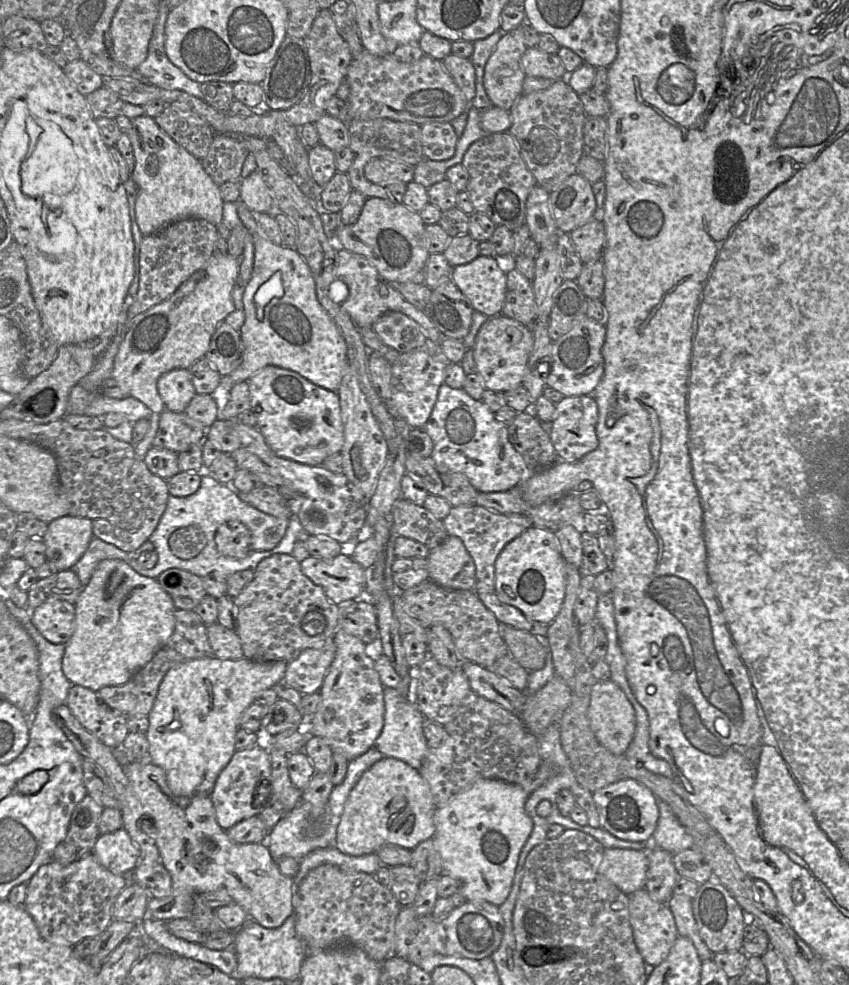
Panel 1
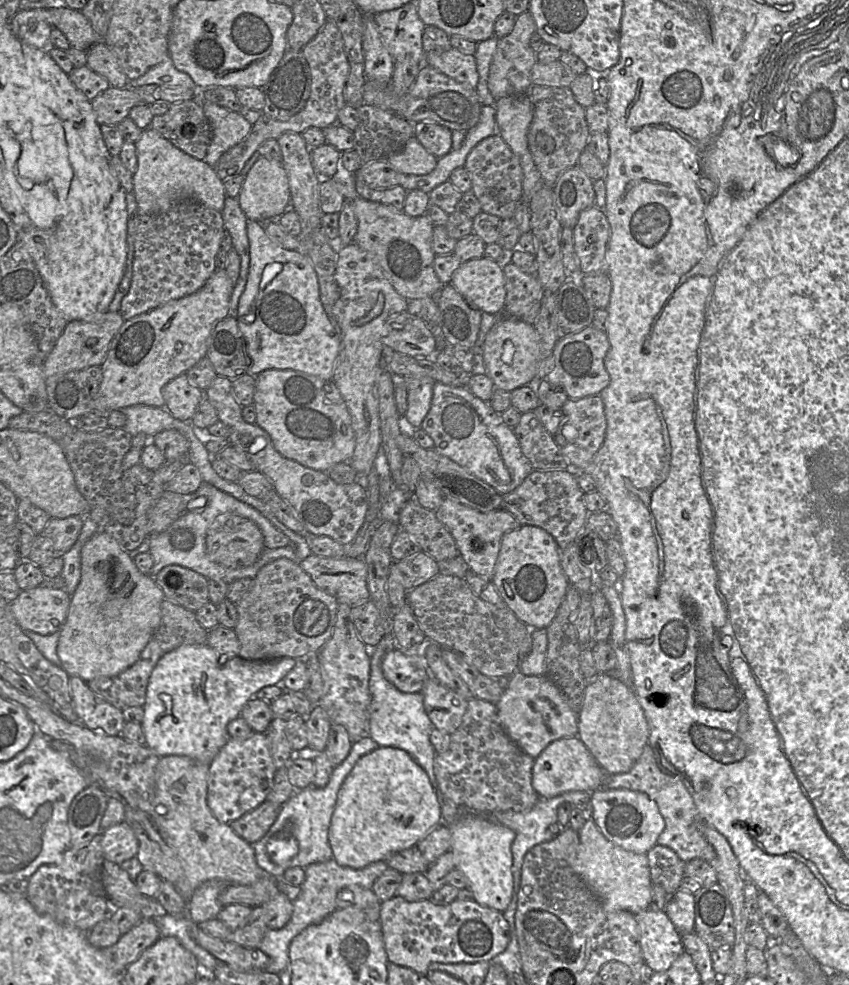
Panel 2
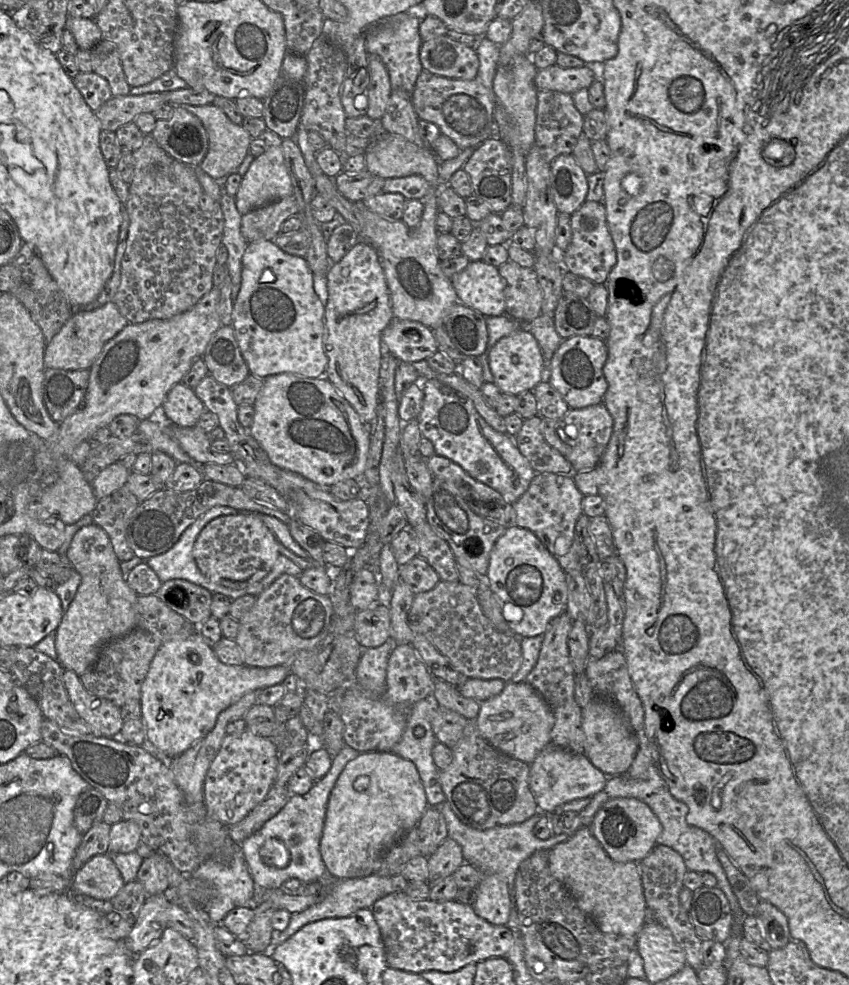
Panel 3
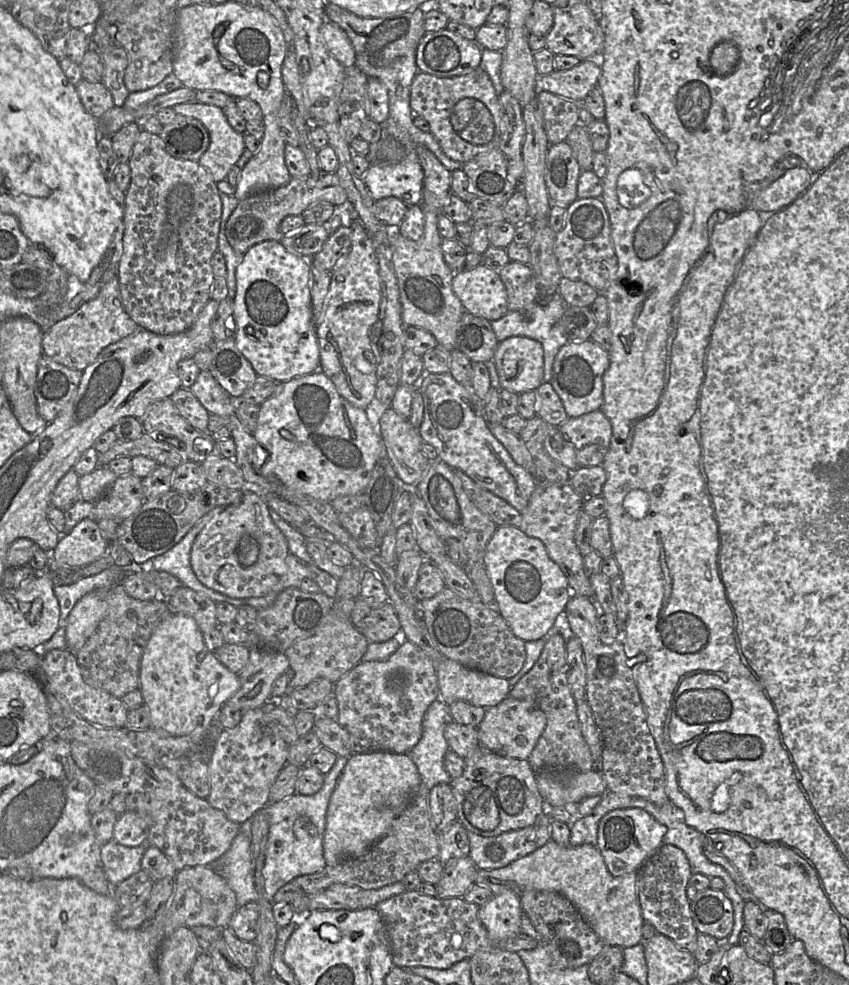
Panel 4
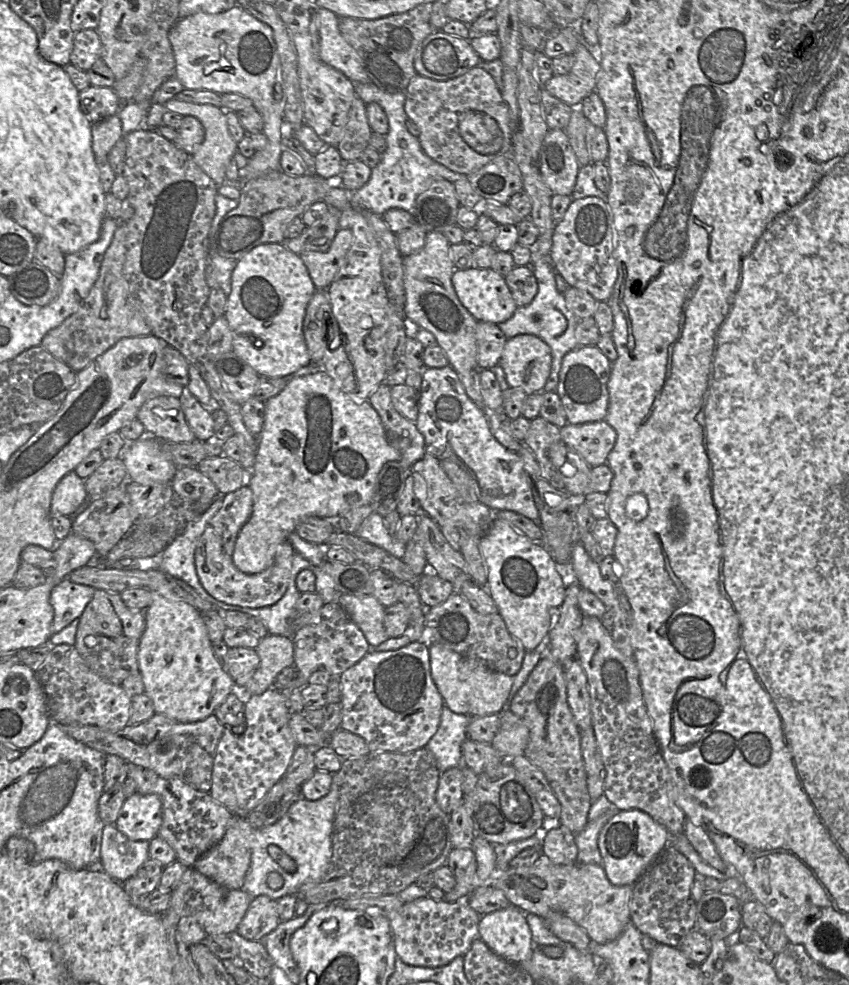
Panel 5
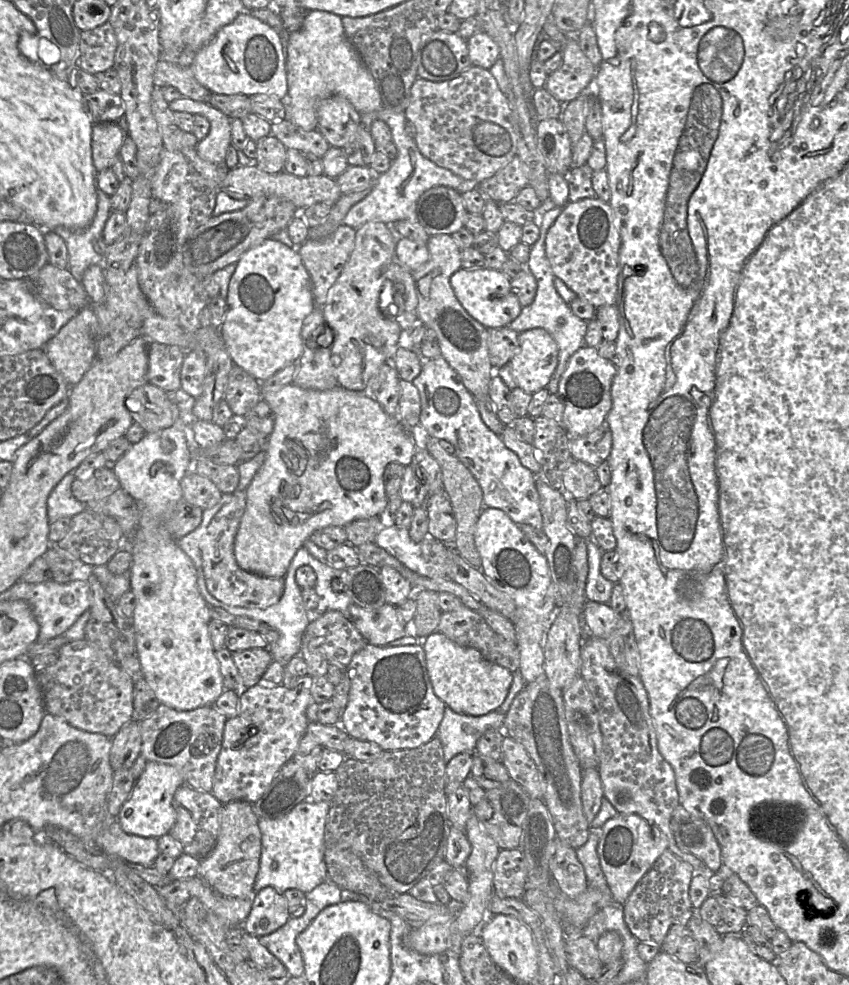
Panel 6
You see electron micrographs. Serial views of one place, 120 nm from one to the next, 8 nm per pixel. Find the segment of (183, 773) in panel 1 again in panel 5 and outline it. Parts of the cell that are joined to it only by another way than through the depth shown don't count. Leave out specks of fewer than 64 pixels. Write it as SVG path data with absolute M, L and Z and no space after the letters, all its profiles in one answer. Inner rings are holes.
M156 591L150 592L152 601L144 611L146 628L138 649L138 668L144 684L144 693L152 700L157 714L181 723L204 720L214 714L215 709L236 690L235 683L215 657L200 611L187 602L171 601Z

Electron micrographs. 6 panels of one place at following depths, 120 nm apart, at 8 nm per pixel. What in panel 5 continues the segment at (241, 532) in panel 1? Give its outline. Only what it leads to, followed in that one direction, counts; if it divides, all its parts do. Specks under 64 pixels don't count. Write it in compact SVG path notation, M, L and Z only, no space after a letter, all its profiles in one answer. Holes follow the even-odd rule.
M245 484L227 495L221 496L222 505L207 523L195 549L195 568L203 588L215 599L226 604L249 608L271 606L285 594L289 585L295 550L289 540L282 543L275 554L273 564L257 574L245 574L234 565L232 554L237 536L253 510L253 493Z

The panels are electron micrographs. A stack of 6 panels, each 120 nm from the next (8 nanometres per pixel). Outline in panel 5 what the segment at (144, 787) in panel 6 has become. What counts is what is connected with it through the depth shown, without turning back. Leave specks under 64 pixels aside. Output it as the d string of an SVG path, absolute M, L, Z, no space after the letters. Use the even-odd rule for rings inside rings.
M135 792L125 800L114 825L131 840L151 841L158 835L161 824L161 798L156 794Z

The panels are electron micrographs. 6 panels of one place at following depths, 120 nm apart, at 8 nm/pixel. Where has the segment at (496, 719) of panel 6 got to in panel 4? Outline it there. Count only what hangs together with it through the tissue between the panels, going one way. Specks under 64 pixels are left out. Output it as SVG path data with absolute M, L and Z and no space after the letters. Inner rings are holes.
M441 699L432 702L423 717L422 736L408 752L418 769L421 783L430 790L437 784L449 784L452 780L444 766L449 751L444 729L452 721L449 705Z

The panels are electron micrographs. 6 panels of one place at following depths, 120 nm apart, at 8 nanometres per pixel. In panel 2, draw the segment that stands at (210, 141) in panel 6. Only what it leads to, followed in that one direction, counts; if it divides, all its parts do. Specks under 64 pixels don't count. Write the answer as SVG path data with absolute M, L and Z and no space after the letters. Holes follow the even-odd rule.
M202 101L201 105L211 127L211 142L203 161L213 167L226 151L245 139L252 124L240 113L212 102Z

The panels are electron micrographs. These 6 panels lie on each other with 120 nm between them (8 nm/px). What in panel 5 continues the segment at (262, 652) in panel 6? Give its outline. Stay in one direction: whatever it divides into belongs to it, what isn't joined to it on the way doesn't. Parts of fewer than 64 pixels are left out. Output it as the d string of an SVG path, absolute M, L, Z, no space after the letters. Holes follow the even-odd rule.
M234 647L227 653L227 672L232 677L236 690L242 690L256 672L260 658L253 648Z

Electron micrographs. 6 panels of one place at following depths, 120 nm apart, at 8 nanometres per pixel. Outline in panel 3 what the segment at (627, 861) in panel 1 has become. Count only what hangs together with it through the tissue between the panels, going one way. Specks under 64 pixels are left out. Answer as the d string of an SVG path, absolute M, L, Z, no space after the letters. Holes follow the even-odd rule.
M583 827L564 843L557 844L549 850L549 868L575 898L579 908L597 924L598 928L609 934L637 937L645 924L646 901L643 892L639 862L616 862L612 860L591 827Z

